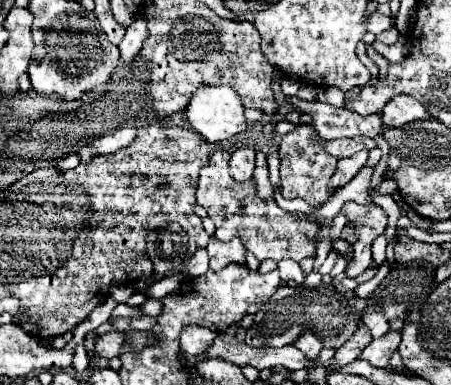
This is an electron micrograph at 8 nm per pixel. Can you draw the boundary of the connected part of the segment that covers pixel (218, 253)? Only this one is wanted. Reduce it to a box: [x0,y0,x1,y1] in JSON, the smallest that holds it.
[209,237,245,271]

